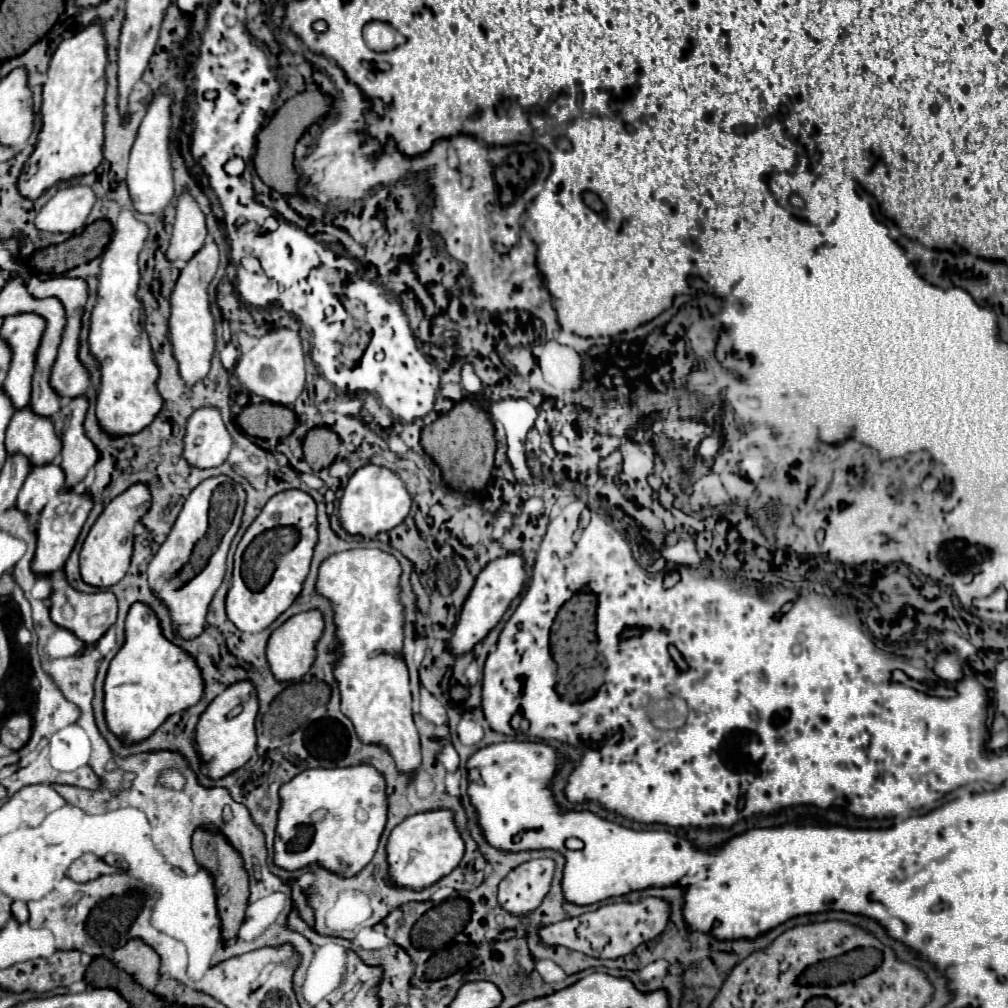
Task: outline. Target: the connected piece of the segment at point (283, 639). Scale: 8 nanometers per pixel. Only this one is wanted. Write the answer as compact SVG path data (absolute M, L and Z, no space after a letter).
M310 610L288 618L280 628L276 628L270 634L266 644L266 658L278 682L296 682L310 670L316 658L316 640L322 636L322 630L324 630L322 614L318 610Z

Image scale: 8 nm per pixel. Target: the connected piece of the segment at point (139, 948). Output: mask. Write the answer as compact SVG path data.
M130 940L124 948L114 950L110 962L126 974L130 974L136 984L140 984L148 992L154 992L158 984L160 958L150 946L146 946L140 940Z

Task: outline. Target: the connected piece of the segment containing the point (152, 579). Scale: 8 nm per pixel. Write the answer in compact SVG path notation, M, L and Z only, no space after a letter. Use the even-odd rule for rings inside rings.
M216 476L216 478L210 478L210 480L204 480L198 488L192 490L192 494L188 496L186 504L182 506L182 512L178 514L166 542L160 546L160 550L156 552L156 556L152 558L152 562L148 564L148 584L150 584L150 590L154 592L154 596L168 608L168 614L172 618L172 630L174 634L182 636L184 640L192 640L196 636L202 634L204 630L204 624L206 624L206 612L208 612L208 604L212 600L212 596L216 594L216 590L220 588L222 584L222 578L224 578L224 570L226 570L226 554L228 554L228 548L230 548L230 542L240 526L240 518L242 518L242 508L244 508L244 500L246 500L246 494L242 490L242 486L234 484L228 476ZM220 484L230 484L238 496L238 508L236 508L236 514L234 514L234 520L232 520L232 528L230 532L224 534L224 538L220 540L220 546L218 550L210 556L210 562L208 566L196 574L192 580L188 580L182 588L176 586L176 582L172 582L178 572L188 564L190 556L192 556L192 548L198 540L202 540L208 532L208 504L210 504L210 496L212 492L220 486Z

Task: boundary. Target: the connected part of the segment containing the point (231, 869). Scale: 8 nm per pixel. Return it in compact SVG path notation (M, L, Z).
M202 828L196 830L192 836L192 850L196 856L196 864L200 868L206 868L214 876L214 890L216 890L216 906L218 906L218 916L220 916L220 936L222 942L228 942L236 938L238 928L242 926L246 918L246 908L248 908L248 874L242 866L240 854L218 834L206 832Z

